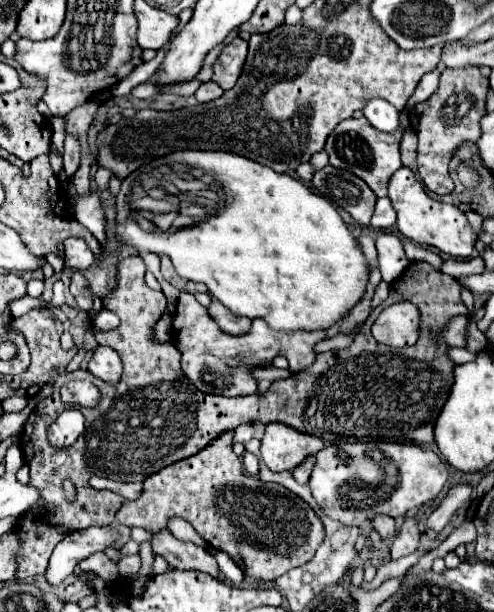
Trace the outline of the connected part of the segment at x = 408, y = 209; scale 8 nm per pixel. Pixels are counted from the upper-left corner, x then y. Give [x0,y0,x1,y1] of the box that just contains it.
[388,167,476,257]

